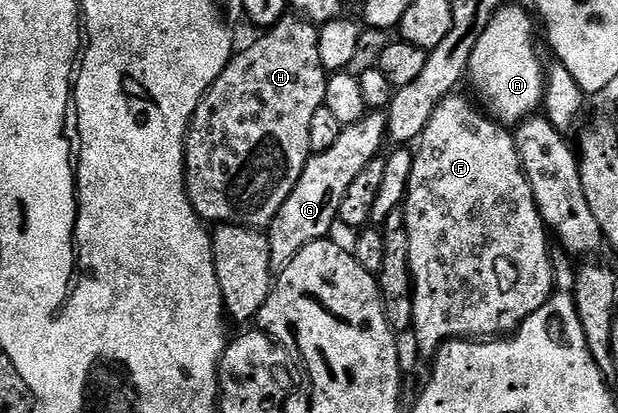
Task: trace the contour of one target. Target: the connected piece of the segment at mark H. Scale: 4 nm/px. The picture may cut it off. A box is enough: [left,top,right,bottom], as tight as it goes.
[184,16,330,228]

